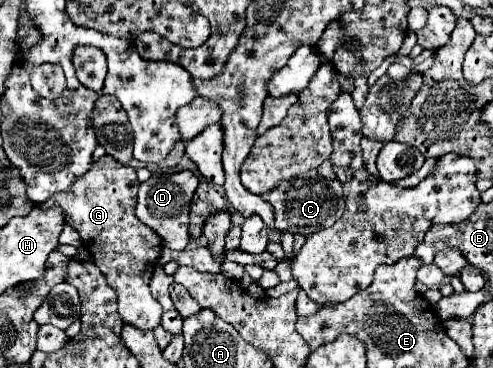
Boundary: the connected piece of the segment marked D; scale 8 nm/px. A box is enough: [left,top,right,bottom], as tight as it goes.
[135,170,199,250]

